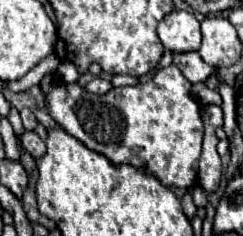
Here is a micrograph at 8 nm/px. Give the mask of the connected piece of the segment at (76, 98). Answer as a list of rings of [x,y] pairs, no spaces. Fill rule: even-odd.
[[[168,65],[154,73],[148,83],[138,83],[130,87],[112,87],[106,95],[90,95],[78,83],[62,85],[54,83],[54,75],[46,75],[40,83],[48,111],[52,119],[88,149],[104,155],[116,165],[134,165],[146,167],[150,175],[160,179],[162,185],[174,185],[180,189],[192,189],[198,177],[198,159],[202,153],[202,139],[204,139],[204,123],[202,123],[202,107],[198,99],[192,95],[192,83],[178,71],[178,67]]]

